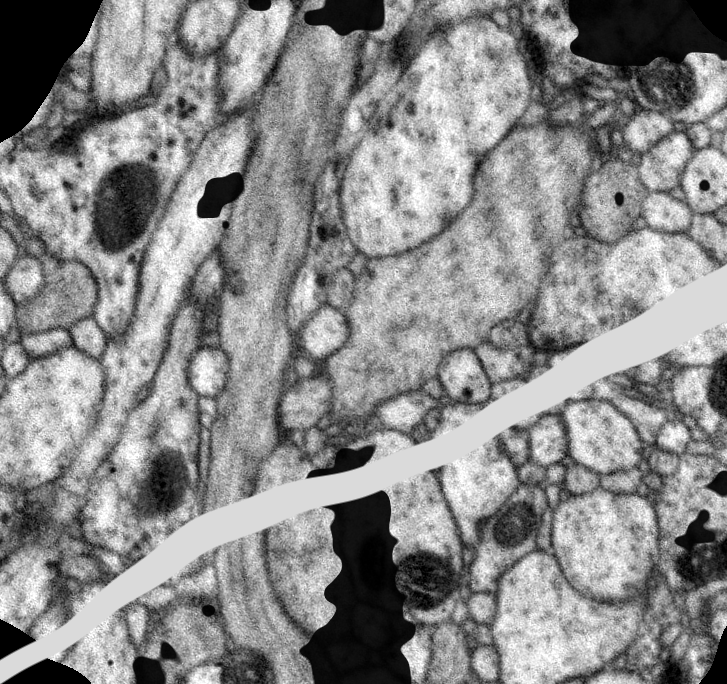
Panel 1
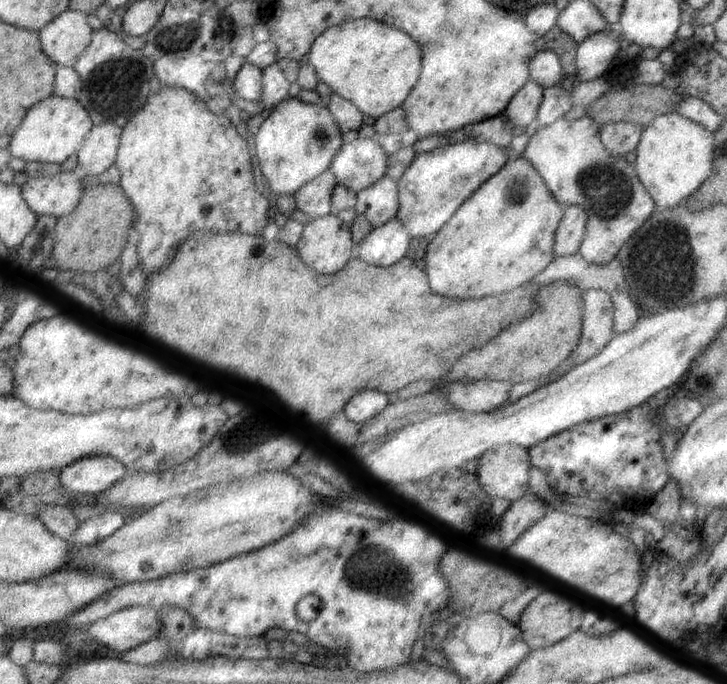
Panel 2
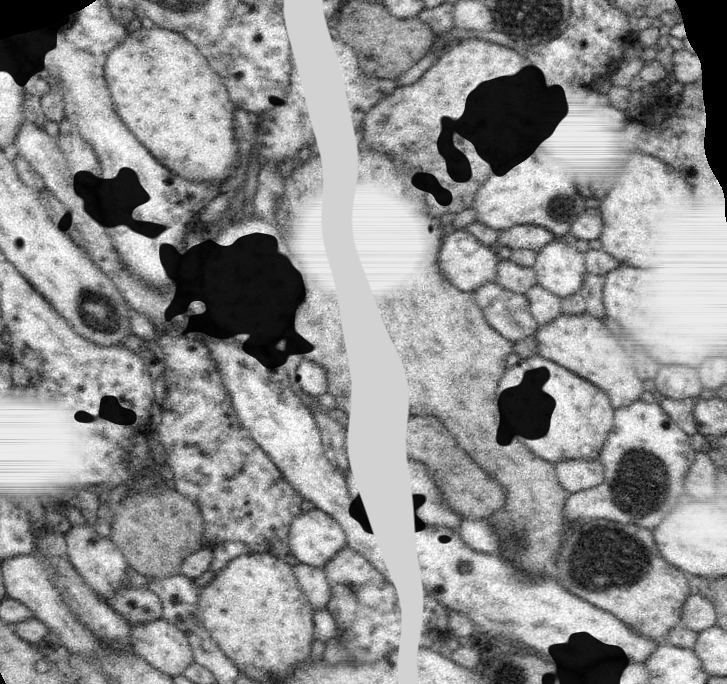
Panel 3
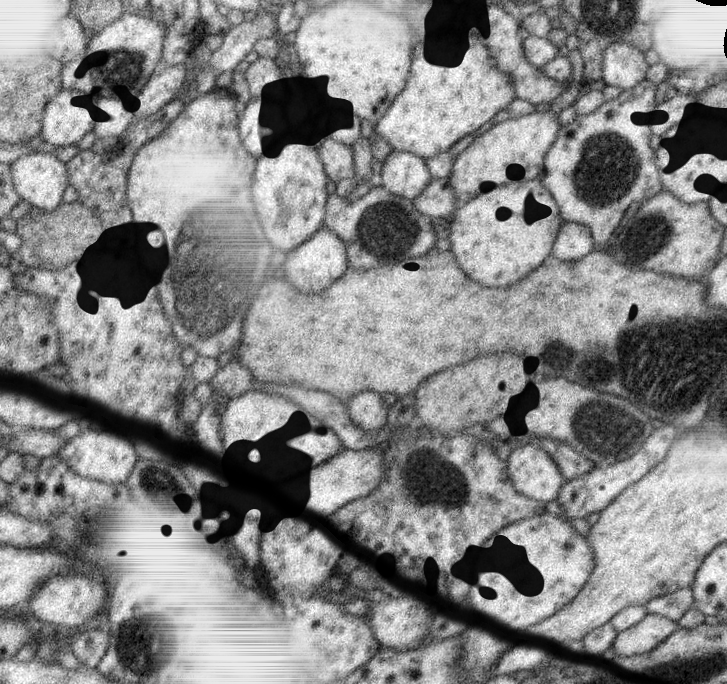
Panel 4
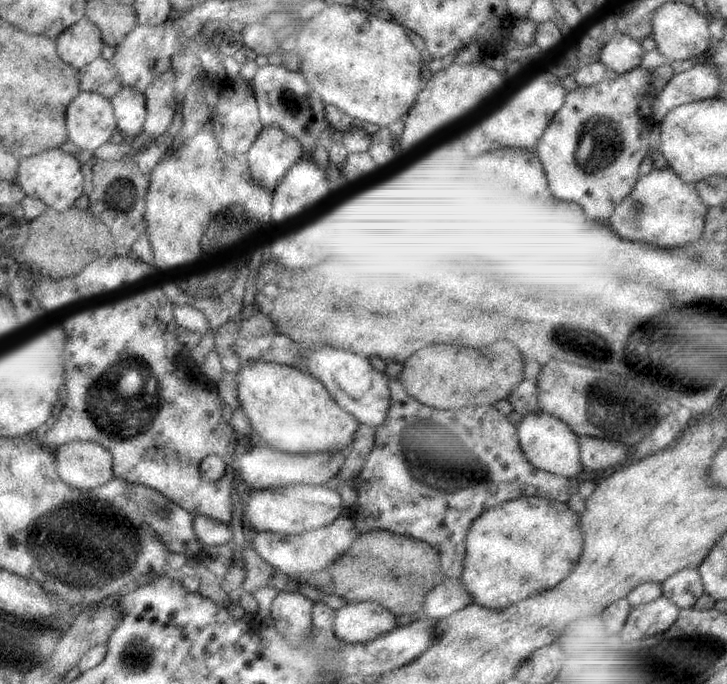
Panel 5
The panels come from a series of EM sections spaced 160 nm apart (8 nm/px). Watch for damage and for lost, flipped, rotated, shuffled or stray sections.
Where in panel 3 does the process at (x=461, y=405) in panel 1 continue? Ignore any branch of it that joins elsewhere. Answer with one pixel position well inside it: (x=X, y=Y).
(x=585, y=344)

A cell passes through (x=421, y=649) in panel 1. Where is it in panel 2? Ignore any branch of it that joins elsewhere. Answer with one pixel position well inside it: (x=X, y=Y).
(x=620, y=140)

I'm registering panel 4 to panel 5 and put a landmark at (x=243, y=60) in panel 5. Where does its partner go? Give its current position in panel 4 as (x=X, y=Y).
(x=235, y=53)

